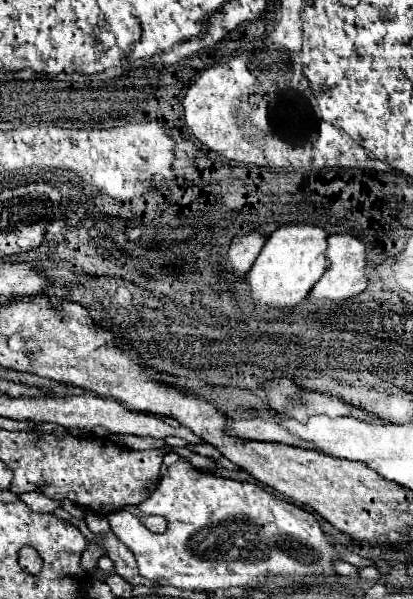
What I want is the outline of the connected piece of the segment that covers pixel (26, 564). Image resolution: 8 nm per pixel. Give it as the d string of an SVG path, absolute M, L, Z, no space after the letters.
M23 546L19 550L19 566L29 574L39 574L39 570L43 566L43 560L37 554L37 550L33 550L33 546Z

